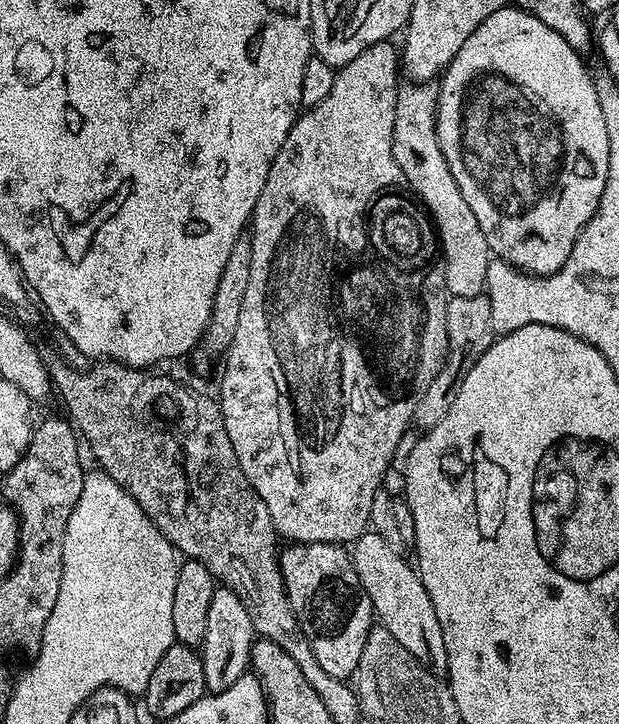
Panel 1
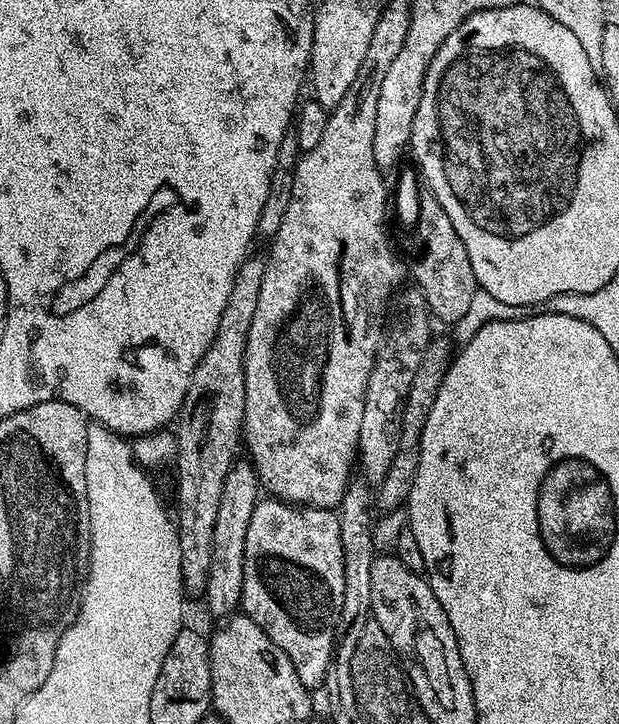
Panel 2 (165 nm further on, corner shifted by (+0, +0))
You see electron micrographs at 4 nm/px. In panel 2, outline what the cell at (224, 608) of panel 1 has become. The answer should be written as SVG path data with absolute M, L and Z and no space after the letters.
M237 459L232 469L226 474L226 482L222 486L222 502L218 502L218 518L214 518L214 546L210 550L210 574L202 593L208 599L208 608L219 618L227 618L240 608L242 598L242 578L244 577L244 551L246 550L246 526L250 526L250 514L254 514L254 506L261 495L262 485L256 468L247 459Z

